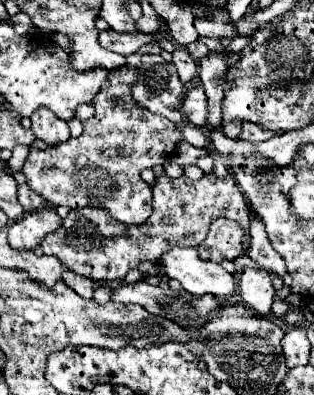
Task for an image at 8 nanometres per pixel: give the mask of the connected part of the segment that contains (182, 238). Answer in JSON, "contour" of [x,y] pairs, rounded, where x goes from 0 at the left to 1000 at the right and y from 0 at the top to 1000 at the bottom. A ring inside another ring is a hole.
{"contour":[[[669,438],[650,443],[637,458],[611,458],[599,448],[548,453],[535,443],[510,443],[478,473],[490,489],[490,534],[465,565],[395,570],[306,524],[229,529],[197,575],[140,605],[134,635],[146,646],[172,646],[248,696],[268,696],[293,711],[344,711],[395,706],[401,691],[427,681],[446,661],[503,661],[510,646],[541,635],[548,625],[631,625],[656,605],[669,565],[682,554],[745,554],[777,580],[790,580],[796,570],[783,504],[739,443],[688,448],[682,438]]]}

